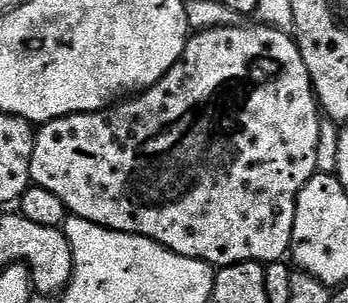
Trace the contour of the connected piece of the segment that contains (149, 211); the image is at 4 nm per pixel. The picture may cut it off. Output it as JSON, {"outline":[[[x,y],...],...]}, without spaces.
{"outline":[[[254,22],[239,23],[237,28],[203,28],[195,31],[176,66],[172,66],[172,70],[168,70],[168,74],[164,74],[156,86],[105,112],[79,112],[76,116],[65,116],[41,125],[34,138],[31,181],[39,188],[52,190],[52,194],[64,202],[69,215],[88,218],[88,222],[96,222],[124,234],[143,236],[163,244],[176,254],[205,260],[211,266],[227,268],[249,260],[264,265],[281,261],[290,251],[300,190],[304,190],[306,183],[318,172],[316,150],[323,117],[320,115],[318,97],[314,94],[308,66],[304,66],[304,58],[298,49],[298,41],[289,31],[271,28],[269,24],[261,22],[250,23]]]}

